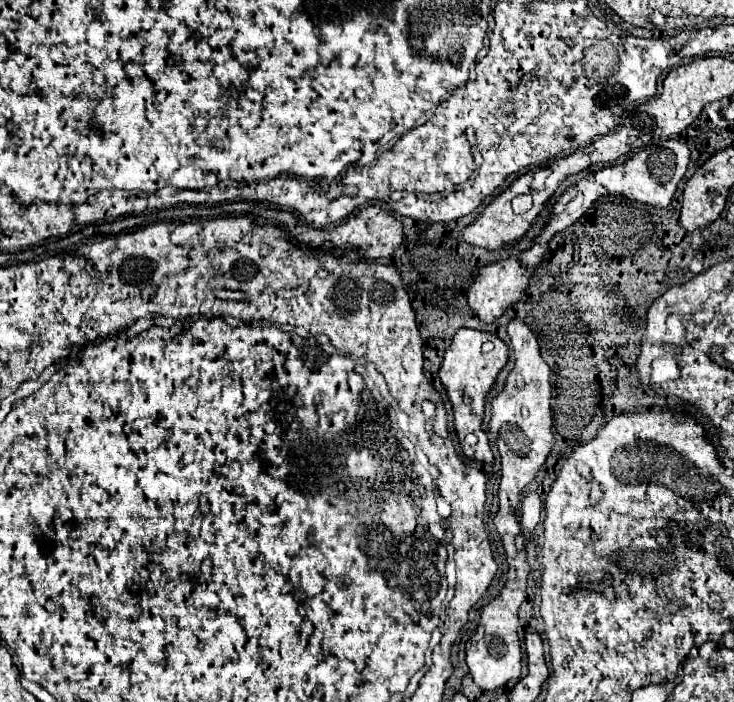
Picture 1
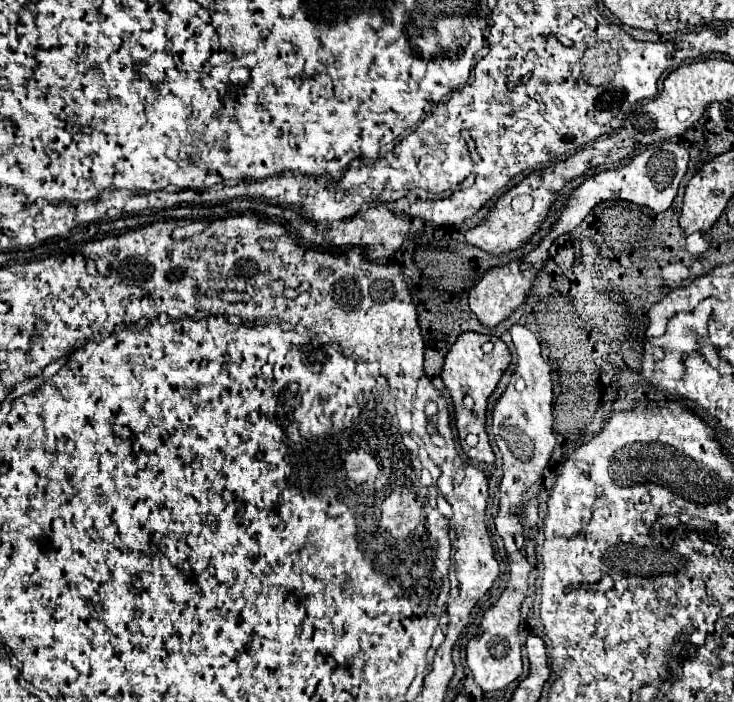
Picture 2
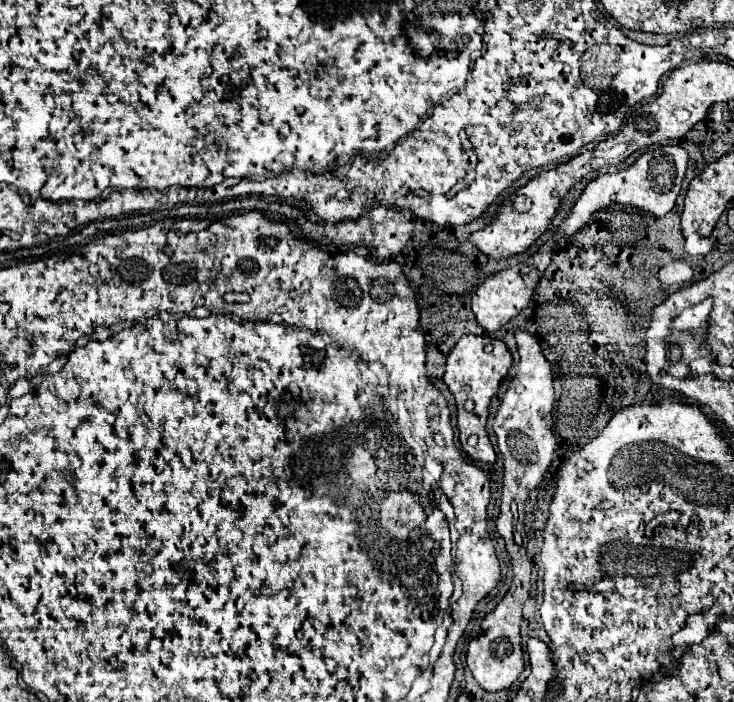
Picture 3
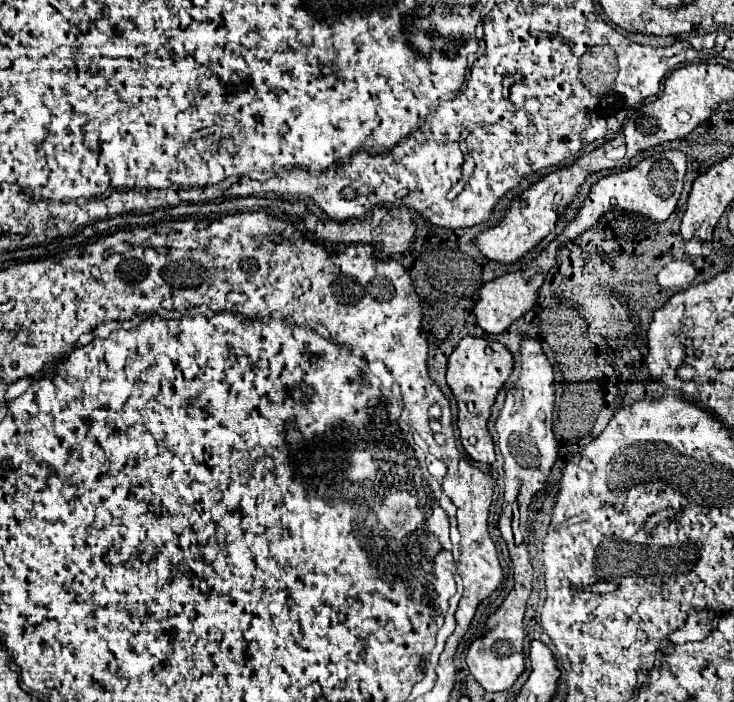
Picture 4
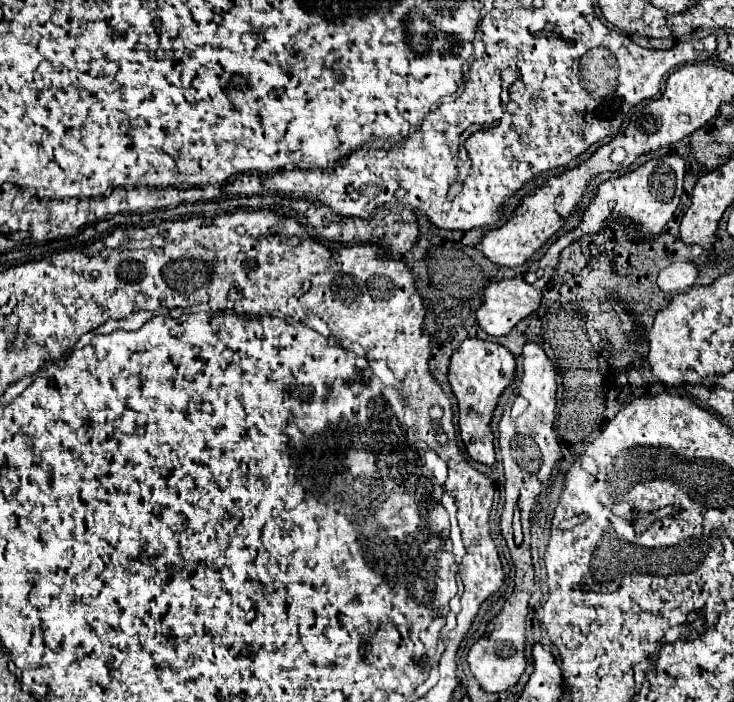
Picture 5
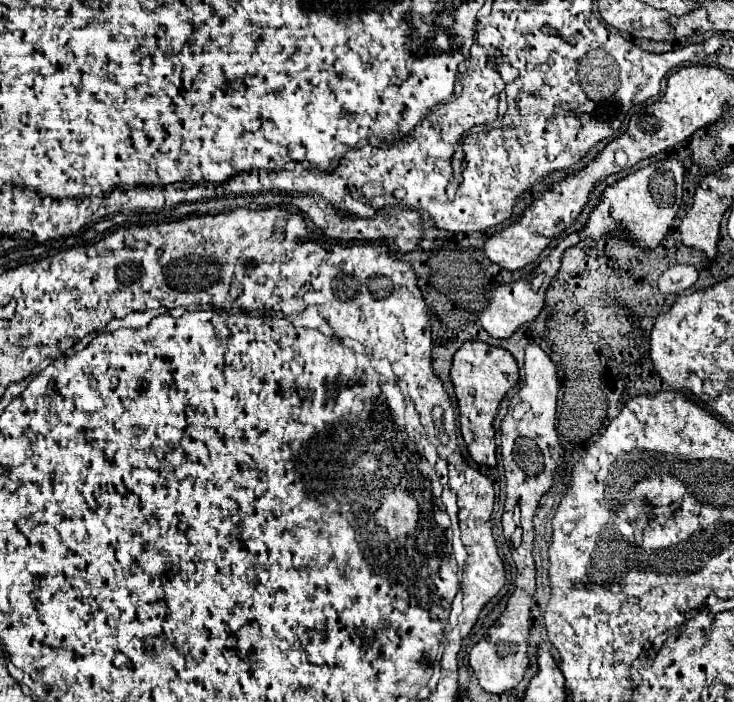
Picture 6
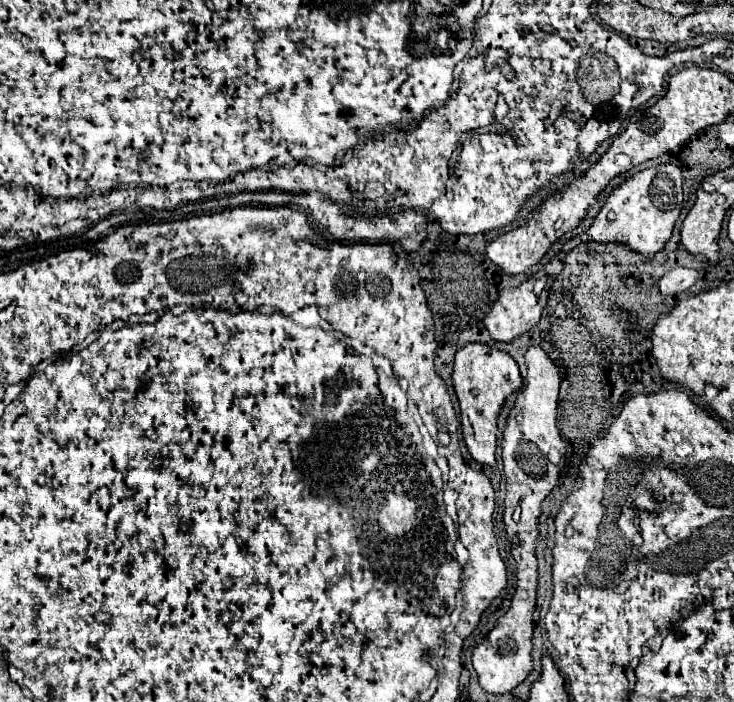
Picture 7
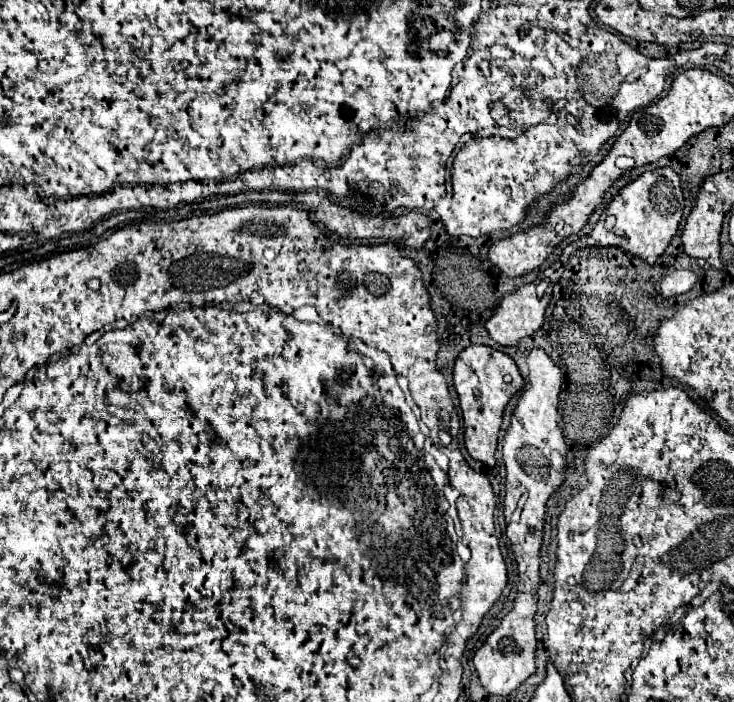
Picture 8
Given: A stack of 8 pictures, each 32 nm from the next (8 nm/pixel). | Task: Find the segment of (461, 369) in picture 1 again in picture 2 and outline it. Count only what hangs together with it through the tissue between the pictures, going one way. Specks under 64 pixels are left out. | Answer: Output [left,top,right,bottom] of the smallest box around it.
[442,332,512,464]

